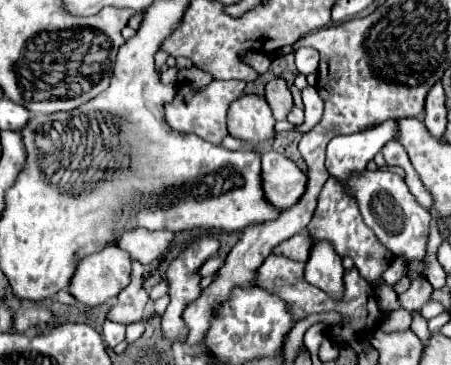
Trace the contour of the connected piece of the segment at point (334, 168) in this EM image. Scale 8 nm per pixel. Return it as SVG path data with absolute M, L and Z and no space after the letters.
M387 120L385 124L379 124L377 128L369 128L365 132L355 132L355 134L349 134L349 136L335 136L329 144L327 144L327 162L325 162L325 168L329 170L331 176L335 176L337 180L341 180L341 184L345 186L345 192L351 194L347 190L347 184L345 180L355 172L361 172L365 170L367 162L375 158L375 154L383 148L385 142L389 142L393 138L393 128L397 128L397 122L395 120Z

